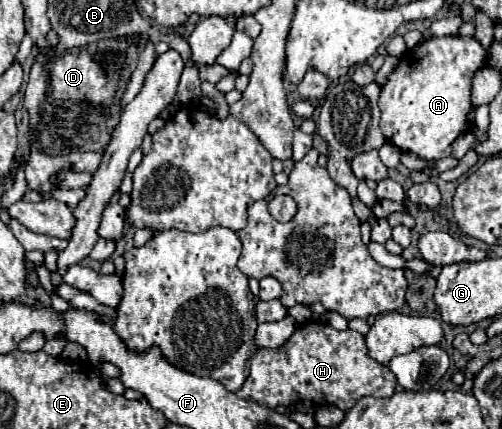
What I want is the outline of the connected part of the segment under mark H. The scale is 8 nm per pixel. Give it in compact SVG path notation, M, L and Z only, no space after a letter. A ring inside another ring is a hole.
M305 322L297 326L281 348L259 348L253 354L251 374L237 394L265 408L279 404L293 406L299 400L311 400L315 404L333 404L347 412L363 396L393 396L396 386L393 372L367 354L365 338L359 332L339 332L325 322Z

